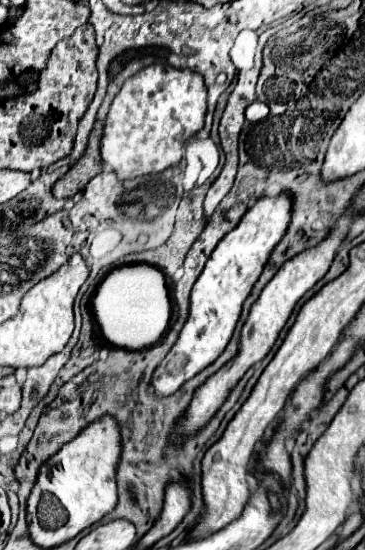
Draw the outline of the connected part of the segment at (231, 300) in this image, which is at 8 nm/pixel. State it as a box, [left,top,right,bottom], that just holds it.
[150,194,292,398]

